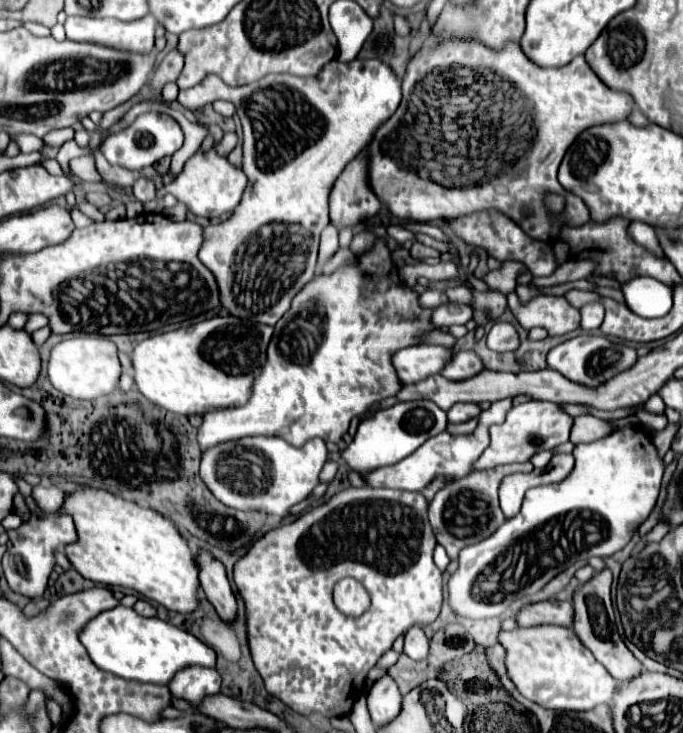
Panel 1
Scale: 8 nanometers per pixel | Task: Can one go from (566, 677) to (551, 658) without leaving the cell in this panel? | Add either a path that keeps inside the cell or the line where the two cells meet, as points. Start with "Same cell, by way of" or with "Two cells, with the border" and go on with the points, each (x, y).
Same cell, by way of (556, 669)

